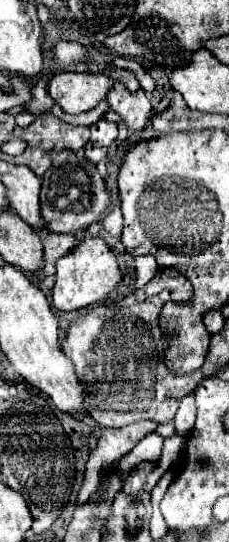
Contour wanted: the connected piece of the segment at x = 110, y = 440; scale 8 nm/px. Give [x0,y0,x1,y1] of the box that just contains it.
[77,426,155,506]

